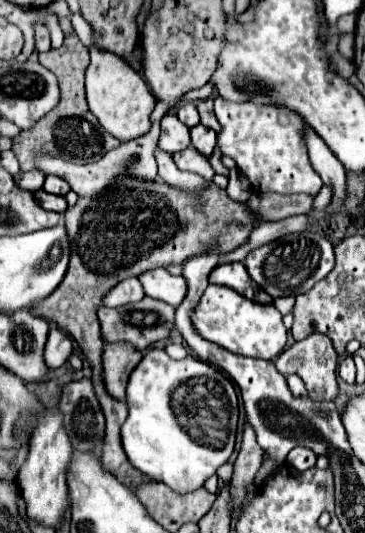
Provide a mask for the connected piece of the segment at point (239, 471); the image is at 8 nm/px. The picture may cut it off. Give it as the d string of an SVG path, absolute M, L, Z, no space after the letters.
M246 422L244 426L244 438L242 438L242 448L238 452L238 458L234 462L234 476L230 482L230 494L232 494L232 514L242 508L242 502L246 500L246 488L248 484L254 482L254 476L264 460L264 452L256 442L256 434Z

